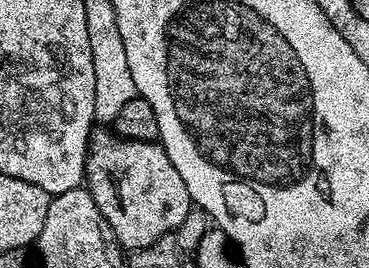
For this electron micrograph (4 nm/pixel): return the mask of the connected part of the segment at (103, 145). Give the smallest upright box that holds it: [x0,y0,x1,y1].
[86,131,194,250]

